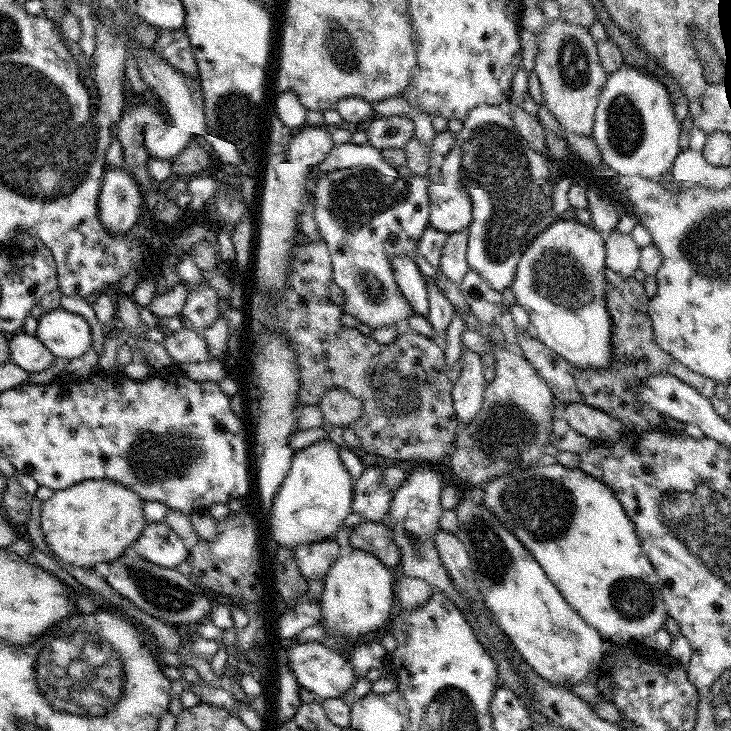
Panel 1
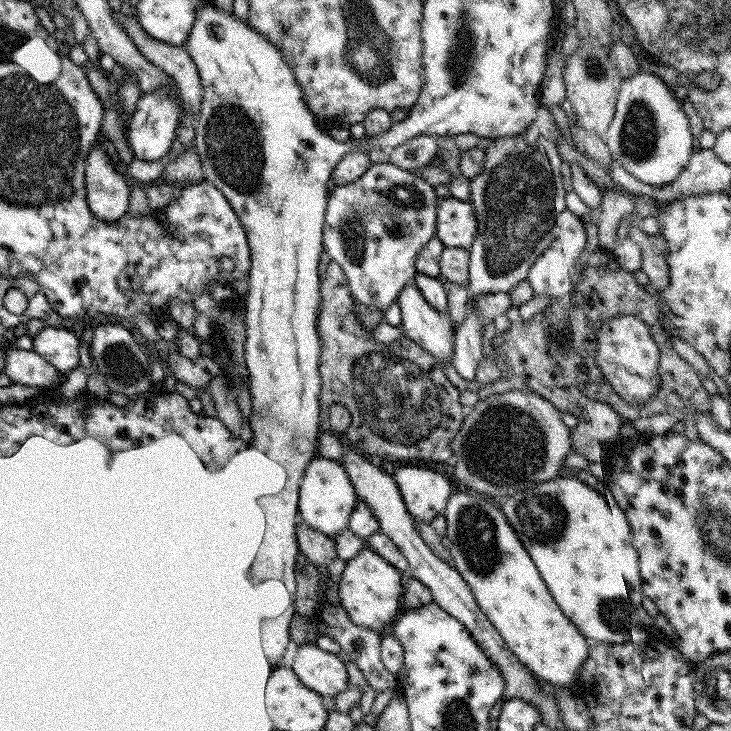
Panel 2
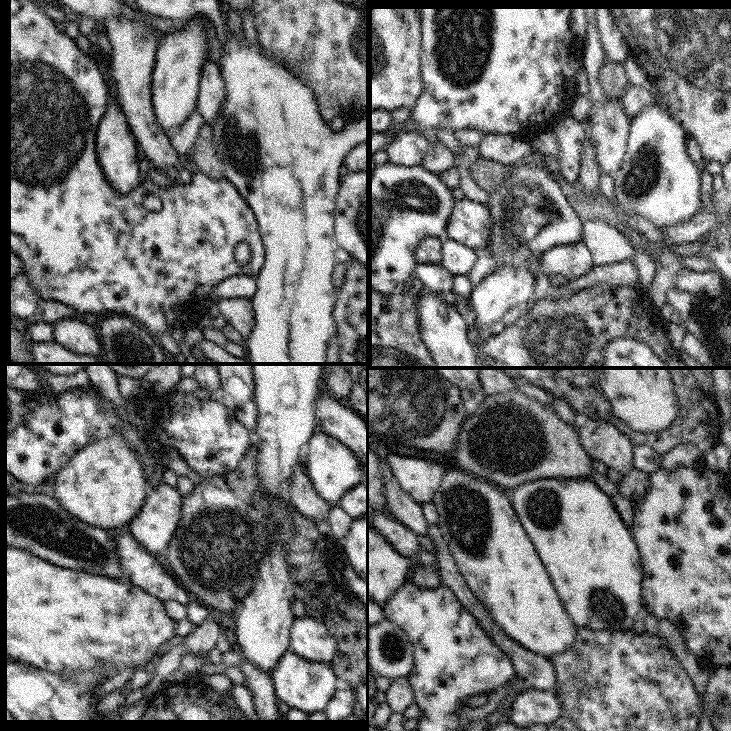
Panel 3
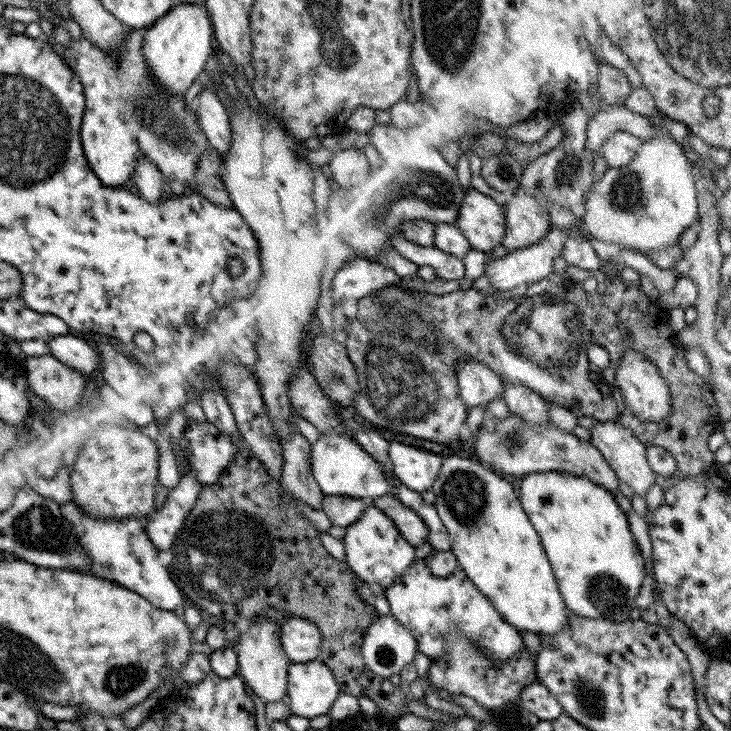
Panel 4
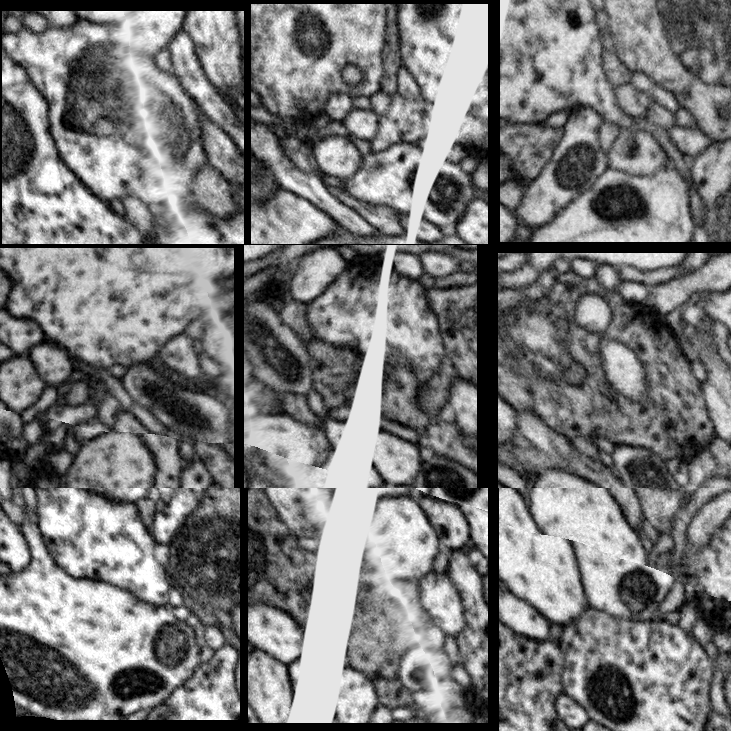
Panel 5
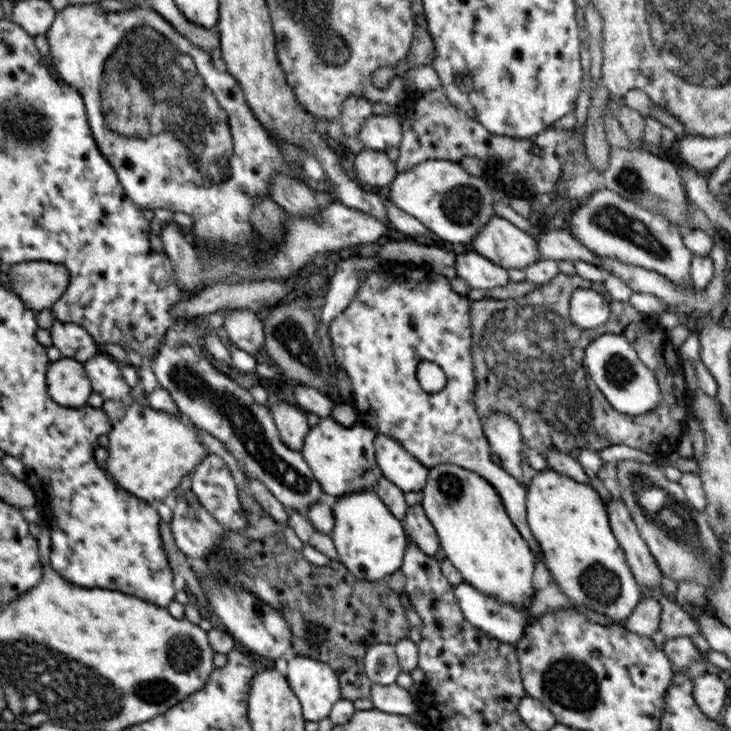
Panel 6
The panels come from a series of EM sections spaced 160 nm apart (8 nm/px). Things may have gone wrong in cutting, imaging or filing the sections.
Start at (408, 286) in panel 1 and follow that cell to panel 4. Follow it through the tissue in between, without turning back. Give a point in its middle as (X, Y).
(479, 385)

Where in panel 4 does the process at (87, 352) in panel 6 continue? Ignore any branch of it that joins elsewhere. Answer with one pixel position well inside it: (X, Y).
(11, 318)

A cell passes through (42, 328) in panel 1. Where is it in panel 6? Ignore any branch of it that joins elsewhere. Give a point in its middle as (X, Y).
(105, 377)

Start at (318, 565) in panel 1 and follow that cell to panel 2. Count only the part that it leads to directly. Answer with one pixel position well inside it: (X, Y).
(322, 551)

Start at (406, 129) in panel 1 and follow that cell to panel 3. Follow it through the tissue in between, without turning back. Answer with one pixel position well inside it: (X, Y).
(409, 149)

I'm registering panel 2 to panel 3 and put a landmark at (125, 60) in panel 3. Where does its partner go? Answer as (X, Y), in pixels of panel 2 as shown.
(118, 76)

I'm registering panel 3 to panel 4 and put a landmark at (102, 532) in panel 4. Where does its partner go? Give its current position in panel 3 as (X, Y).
(102, 525)

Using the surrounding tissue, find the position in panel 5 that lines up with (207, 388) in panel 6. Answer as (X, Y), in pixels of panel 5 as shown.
(165, 390)

